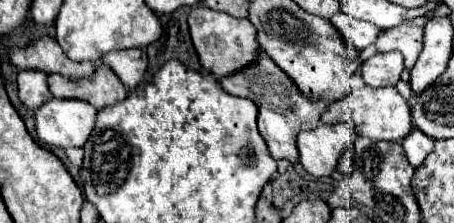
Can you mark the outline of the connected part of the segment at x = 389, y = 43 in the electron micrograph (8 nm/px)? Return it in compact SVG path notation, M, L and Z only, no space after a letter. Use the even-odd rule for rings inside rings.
M432 16L416 18L416 20L410 20L410 22L404 22L402 26L384 30L378 36L376 50L378 52L392 52L392 50L402 52L404 64L410 70L416 64L418 54L422 50L422 36L424 36L424 26L426 26L428 18L432 18Z

